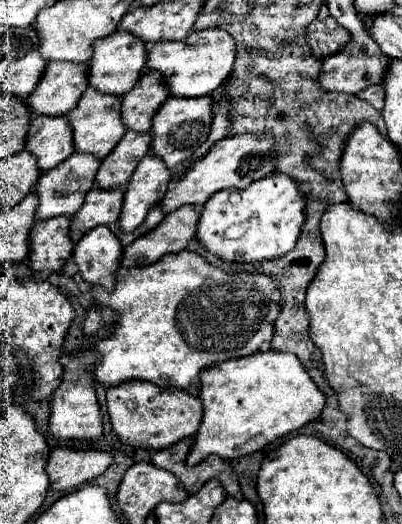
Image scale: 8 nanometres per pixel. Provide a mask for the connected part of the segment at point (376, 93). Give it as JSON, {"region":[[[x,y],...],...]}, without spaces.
{"region":[[[371,86],[371,88],[365,88],[365,90],[359,92],[357,96],[363,98],[363,100],[367,100],[369,104],[373,104],[377,110],[381,110],[383,104],[385,104],[385,92],[383,92],[383,86]]]}

